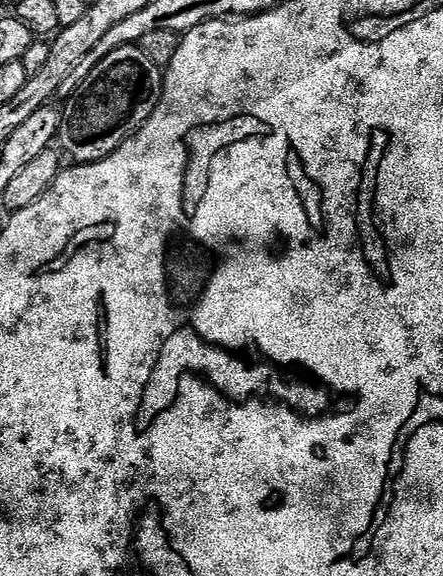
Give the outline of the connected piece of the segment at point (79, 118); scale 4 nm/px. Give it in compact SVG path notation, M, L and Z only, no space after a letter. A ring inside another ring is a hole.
M141 46L121 47L108 53L108 57L84 77L65 104L61 150L67 156L70 154L75 164L95 163L111 155L125 139L146 124L148 117L152 117L162 96L163 78L163 68L152 65L152 61L144 57Z

